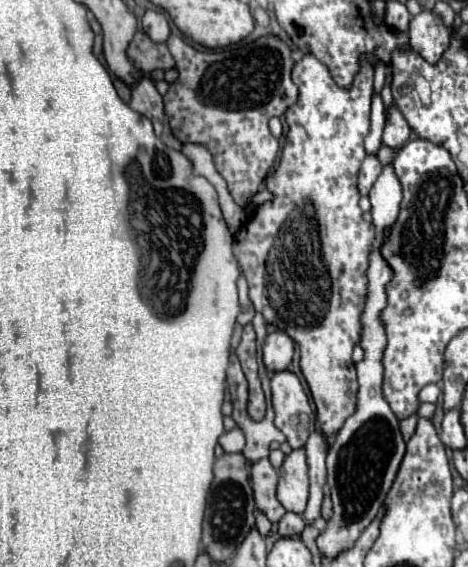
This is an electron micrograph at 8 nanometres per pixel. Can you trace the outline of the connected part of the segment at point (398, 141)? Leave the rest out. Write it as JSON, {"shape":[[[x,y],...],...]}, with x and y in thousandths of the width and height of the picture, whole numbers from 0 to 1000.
{"shape":[[[838,187],[825,201],[825,226],[821,226],[821,240],[816,240],[816,250],[825,257],[838,257],[838,261],[855,261],[863,257],[863,250],[872,250],[876,243],[876,222],[868,219],[863,205],[855,201],[855,194],[846,187]]]}

